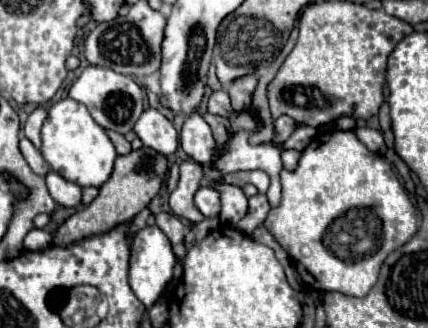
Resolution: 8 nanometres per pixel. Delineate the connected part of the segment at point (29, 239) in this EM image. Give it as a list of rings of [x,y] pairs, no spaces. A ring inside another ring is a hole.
[[[32,229],[24,239],[24,247],[28,251],[40,251],[42,247],[48,247],[50,243],[52,243],[52,235],[44,229]]]

